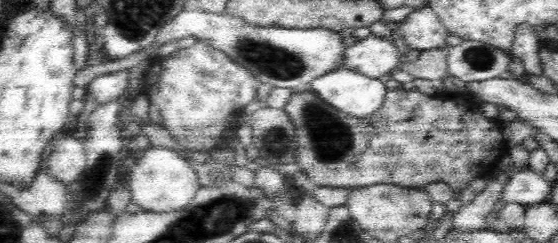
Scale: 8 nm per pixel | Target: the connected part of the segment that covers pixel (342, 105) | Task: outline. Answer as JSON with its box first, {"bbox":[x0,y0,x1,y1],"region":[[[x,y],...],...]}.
{"bbox":[309,67,388,119],"region":[[[345,67],[318,76],[309,88],[331,106],[362,119],[382,107],[388,91],[378,78]]]}

